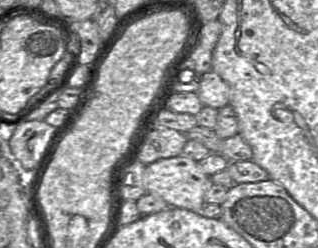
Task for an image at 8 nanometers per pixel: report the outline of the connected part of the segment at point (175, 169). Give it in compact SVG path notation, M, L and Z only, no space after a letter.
M185 156L157 160L146 165L143 183L146 192L160 196L169 207L200 212L204 206L204 195L209 186L209 177L204 174L198 163Z

